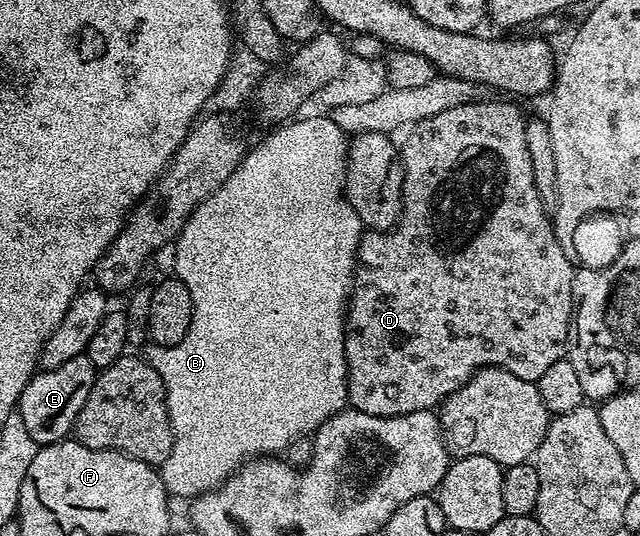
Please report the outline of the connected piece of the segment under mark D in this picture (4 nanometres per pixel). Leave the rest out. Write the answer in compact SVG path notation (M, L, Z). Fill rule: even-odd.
M490 100L448 107L448 111L440 111L440 115L419 121L405 134L406 142L400 145L402 213L393 229L363 232L358 243L356 272L346 307L346 395L353 408L368 415L395 417L412 415L412 411L437 410L446 398L464 387L474 373L488 365L498 365L504 371L512 371L512 375L520 379L537 383L540 375L544 375L552 363L567 356L572 341L575 307L572 279L576 265L568 259L568 255L564 255L564 247L560 247L554 234L551 214L537 193L532 162L525 142L527 118L522 117L516 106L509 105L506 101Z

